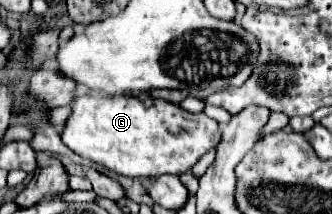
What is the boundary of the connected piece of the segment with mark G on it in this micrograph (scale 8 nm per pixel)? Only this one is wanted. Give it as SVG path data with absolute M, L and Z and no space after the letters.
M91 95L77 97L73 101L73 113L67 119L67 125L61 133L63 143L73 149L77 155L95 161L115 173L137 179L155 179L161 175L183 175L209 151L217 149L221 143L219 123L209 119L205 113L189 113L179 105L173 105L165 99L135 99L135 97L115 97L115 99L97 99Z

